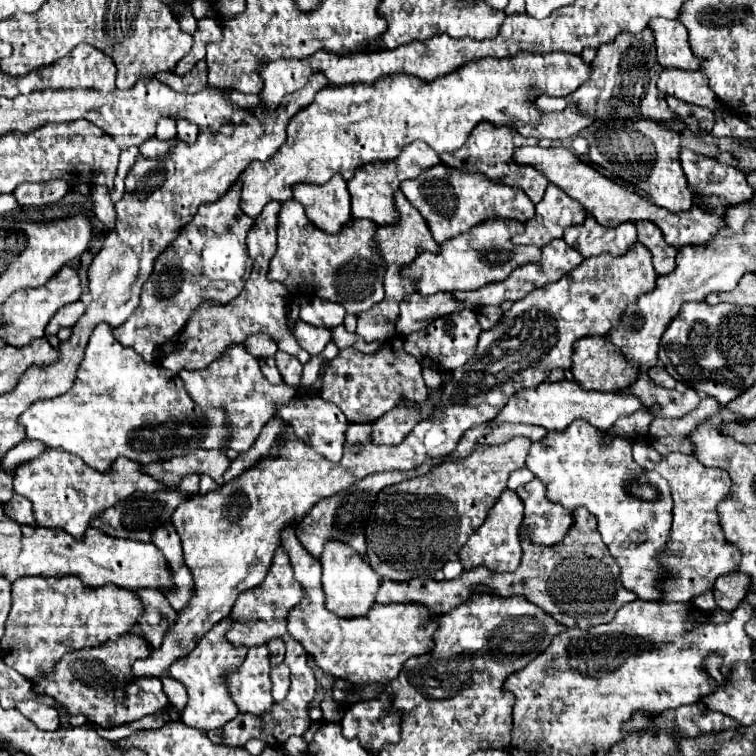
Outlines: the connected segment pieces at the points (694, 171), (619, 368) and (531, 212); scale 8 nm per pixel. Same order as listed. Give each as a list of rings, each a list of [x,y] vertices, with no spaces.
[[[682,148],[681,166],[695,193],[717,195],[725,201],[725,205],[743,203],[753,195],[753,189],[745,181],[745,173],[717,161],[715,157],[705,157]]]
[[[583,337],[577,341],[571,371],[575,381],[587,391],[621,391],[633,385],[633,381],[639,377],[639,367],[631,365],[631,361],[627,361],[627,357],[607,337]]]
[[[443,163],[423,171],[417,179],[403,181],[401,191],[407,201],[425,217],[439,245],[451,237],[457,237],[459,233],[467,233],[471,227],[491,217],[515,219],[521,223],[535,217],[535,205],[521,189],[487,181],[487,177],[479,173],[459,173],[455,169],[447,169]]]

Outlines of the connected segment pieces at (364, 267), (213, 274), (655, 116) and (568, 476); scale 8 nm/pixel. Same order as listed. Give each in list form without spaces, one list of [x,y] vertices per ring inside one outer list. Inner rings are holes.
[[[285,201],[279,213],[279,237],[277,237],[277,253],[271,259],[267,277],[271,281],[281,281],[291,295],[295,297],[321,297],[327,301],[341,303],[347,313],[361,313],[383,301],[383,275],[385,275],[385,259],[379,253],[379,245],[375,243],[377,225],[367,219],[353,219],[343,227],[337,235],[327,235],[317,229],[305,215],[303,205],[297,201]]]
[[[235,181],[231,191],[219,201],[201,205],[193,221],[187,223],[179,231],[179,237],[157,257],[151,277],[143,283],[137,313],[115,329],[115,339],[133,347],[145,361],[153,361],[153,351],[163,347],[203,301],[227,303],[237,297],[251,273],[245,245],[251,225],[253,219],[239,209],[239,181]]]
[[[643,31],[643,35],[620,33],[615,41],[601,45],[597,49],[597,55],[591,63],[591,75],[589,81],[583,83],[573,95],[567,97],[549,97],[539,95],[537,97],[537,109],[541,113],[555,113],[563,111],[565,105],[575,105],[579,113],[589,115],[597,121],[607,119],[649,119],[655,123],[667,123],[667,121],[679,121],[679,117],[669,109],[663,93],[657,89],[657,79],[661,73],[661,65],[655,57],[655,43],[651,31]]]
[[[573,421],[567,429],[563,429],[563,433],[547,433],[543,441],[533,443],[525,465],[545,483],[549,501],[559,503],[569,511],[581,505],[597,517],[601,537],[621,567],[623,587],[633,591],[639,599],[659,601],[661,585],[669,577],[667,569],[663,569],[659,563],[659,553],[667,549],[667,537],[671,535],[671,489],[667,481],[659,477],[659,473],[645,471],[635,463],[631,455],[631,441],[619,435],[603,433],[591,427],[587,421]]]

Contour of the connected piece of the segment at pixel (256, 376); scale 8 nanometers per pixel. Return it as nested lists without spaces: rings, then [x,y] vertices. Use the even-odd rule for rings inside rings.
[[[231,345],[231,349],[225,349],[219,359],[215,359],[207,369],[199,371],[187,371],[181,369],[179,377],[185,381],[185,387],[189,395],[199,401],[199,405],[213,405],[223,407],[227,411],[227,421],[231,427],[231,439],[227,443],[229,449],[243,453],[247,451],[257,435],[261,433],[263,425],[269,421],[269,417],[275,413],[277,405],[289,403],[297,395],[298,388],[291,387],[285,382],[281,385],[273,385],[265,379],[259,367],[259,359],[253,357],[245,345]]]

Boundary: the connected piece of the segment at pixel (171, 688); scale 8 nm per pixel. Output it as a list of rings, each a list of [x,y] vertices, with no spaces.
[[[167,673],[161,677],[161,681],[163,681],[163,691],[169,697],[169,705],[175,707],[177,711],[183,711],[185,707],[179,707],[179,703],[187,701],[187,693],[185,693],[183,685],[179,681],[175,681],[173,677],[169,677]]]

